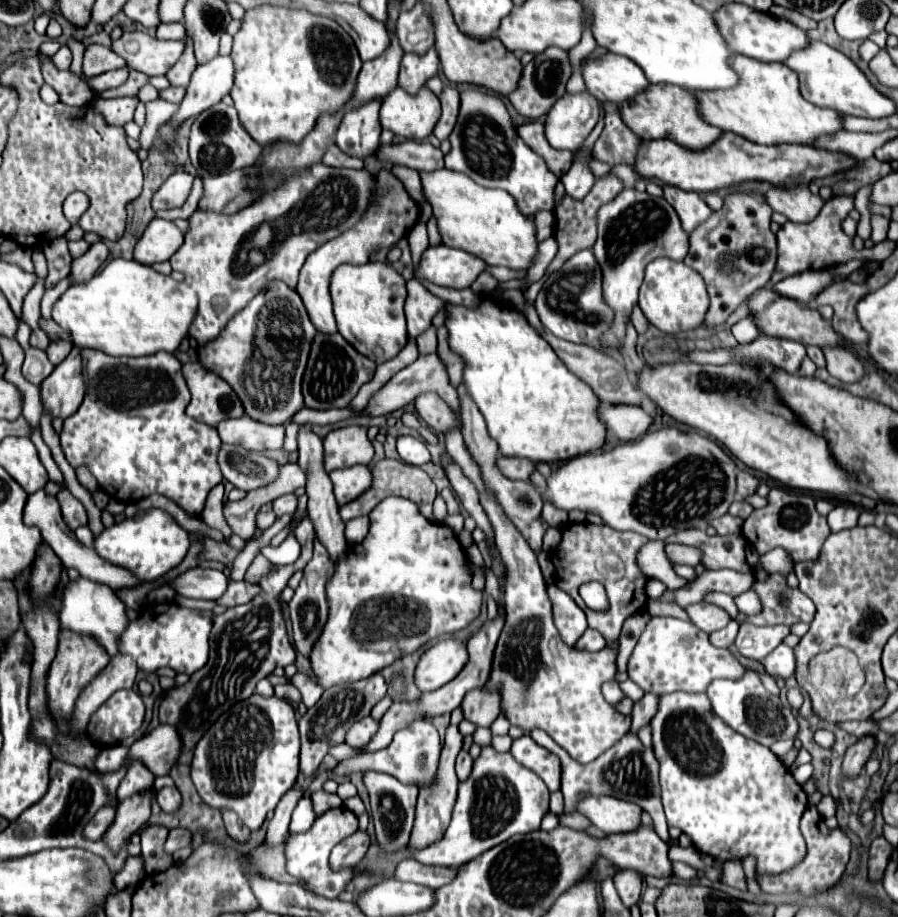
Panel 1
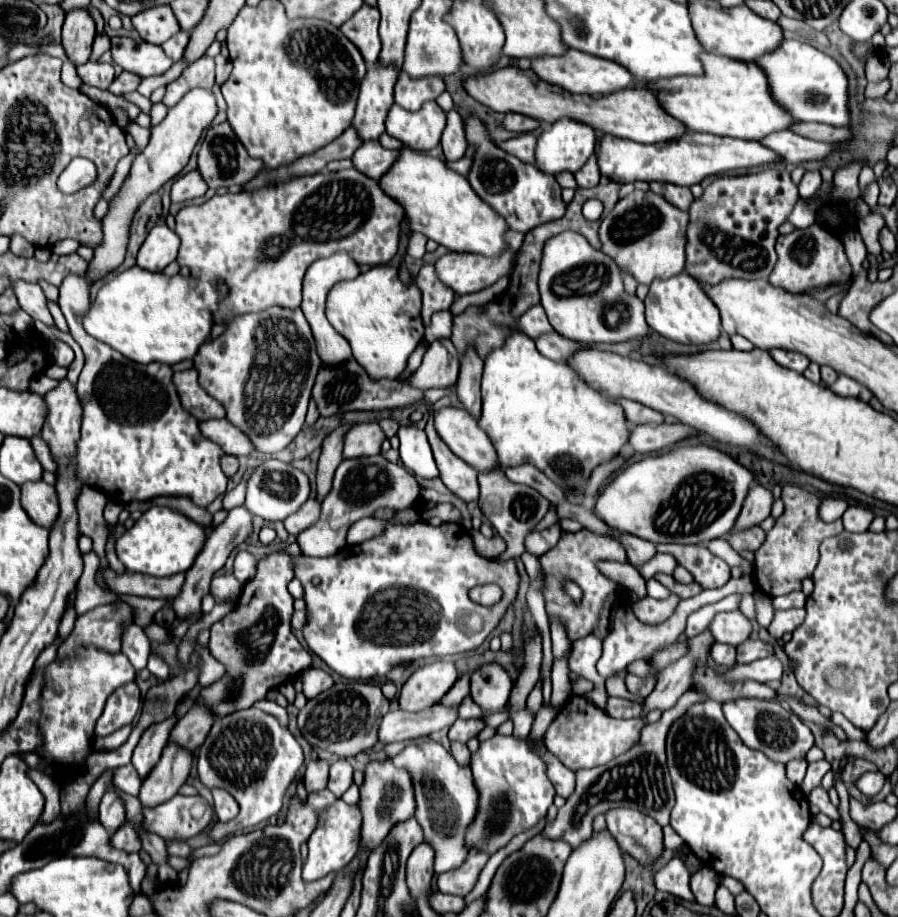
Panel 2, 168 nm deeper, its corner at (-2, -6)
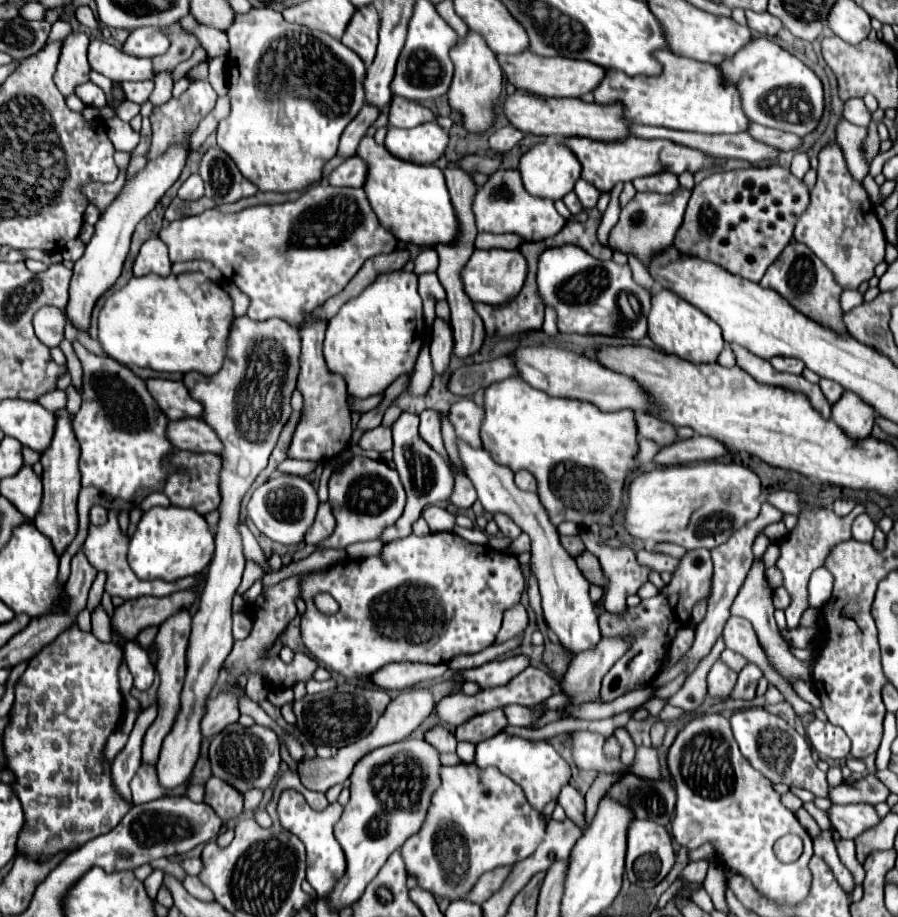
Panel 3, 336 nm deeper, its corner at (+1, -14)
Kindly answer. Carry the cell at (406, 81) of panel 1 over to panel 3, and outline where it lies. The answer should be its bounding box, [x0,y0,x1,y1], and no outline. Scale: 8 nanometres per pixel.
[388,96,434,130]

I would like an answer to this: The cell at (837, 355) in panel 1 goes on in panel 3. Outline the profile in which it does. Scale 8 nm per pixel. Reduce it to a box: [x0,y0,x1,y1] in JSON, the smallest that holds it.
[832,392,874,440]

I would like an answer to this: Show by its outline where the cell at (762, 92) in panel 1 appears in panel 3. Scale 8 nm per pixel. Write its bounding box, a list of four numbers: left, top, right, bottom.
[594,48,748,134]

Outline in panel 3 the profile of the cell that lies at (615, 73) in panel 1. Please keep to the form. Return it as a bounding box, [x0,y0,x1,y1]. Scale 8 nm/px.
[496,50,604,98]

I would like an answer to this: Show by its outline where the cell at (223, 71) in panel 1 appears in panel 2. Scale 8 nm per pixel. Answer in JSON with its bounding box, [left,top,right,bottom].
[89,88,219,282]

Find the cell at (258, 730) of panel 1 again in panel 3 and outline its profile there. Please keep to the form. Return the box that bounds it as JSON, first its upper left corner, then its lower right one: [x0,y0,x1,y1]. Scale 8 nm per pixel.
[210,722,280,794]

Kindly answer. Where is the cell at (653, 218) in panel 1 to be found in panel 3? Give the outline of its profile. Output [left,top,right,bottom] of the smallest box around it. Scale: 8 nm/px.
[610,186,690,264]

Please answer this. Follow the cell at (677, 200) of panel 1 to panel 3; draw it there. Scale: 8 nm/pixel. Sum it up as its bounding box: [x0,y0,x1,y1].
[632,172,680,194]

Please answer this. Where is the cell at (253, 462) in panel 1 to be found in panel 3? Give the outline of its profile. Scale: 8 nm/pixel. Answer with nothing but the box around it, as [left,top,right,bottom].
[248,474,320,546]

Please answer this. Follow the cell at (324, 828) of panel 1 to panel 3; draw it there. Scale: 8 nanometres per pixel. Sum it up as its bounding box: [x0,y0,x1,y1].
[276,790,346,896]

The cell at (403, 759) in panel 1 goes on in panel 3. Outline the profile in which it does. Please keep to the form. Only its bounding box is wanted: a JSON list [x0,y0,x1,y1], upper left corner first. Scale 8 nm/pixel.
[402,764,546,900]

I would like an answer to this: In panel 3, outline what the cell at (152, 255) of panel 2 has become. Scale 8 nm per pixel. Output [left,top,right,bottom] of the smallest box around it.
[134,238,170,276]

